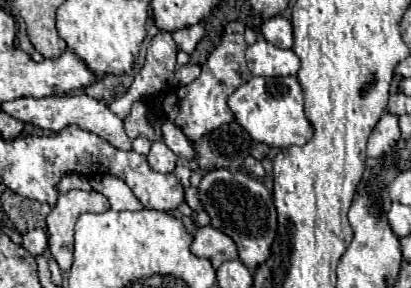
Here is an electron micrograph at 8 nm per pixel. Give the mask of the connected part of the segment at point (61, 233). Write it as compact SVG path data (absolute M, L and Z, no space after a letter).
M69 191L59 195L57 205L47 215L47 241L53 259L61 271L69 271L73 263L73 229L83 213L103 213L109 201L97 191Z

